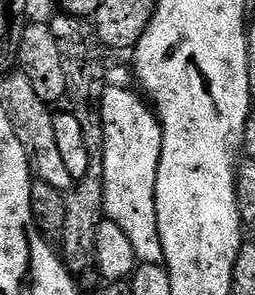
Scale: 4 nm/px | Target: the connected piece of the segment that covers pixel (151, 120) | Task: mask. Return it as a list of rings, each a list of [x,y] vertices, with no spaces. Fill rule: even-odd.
[[[109,85],[106,86],[105,96],[101,98],[101,120],[105,126],[104,214],[111,221],[115,221],[115,225],[119,225],[119,229],[123,229],[123,233],[127,233],[127,237],[131,241],[131,249],[135,249],[138,264],[164,264],[163,241],[159,237],[159,221],[155,209],[155,185],[161,156],[161,125],[157,122],[156,114],[147,106],[146,100],[136,90],[134,91],[128,91],[125,87]]]

